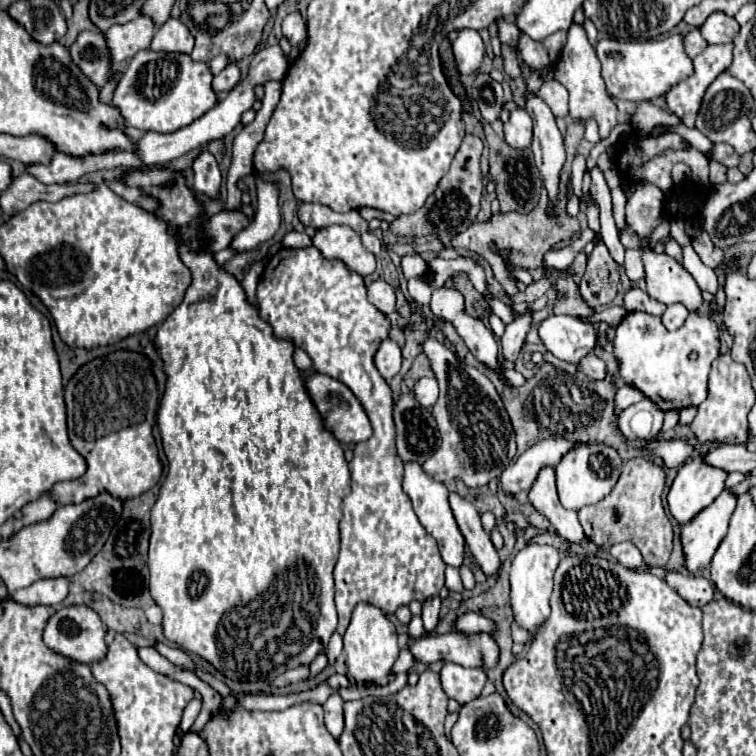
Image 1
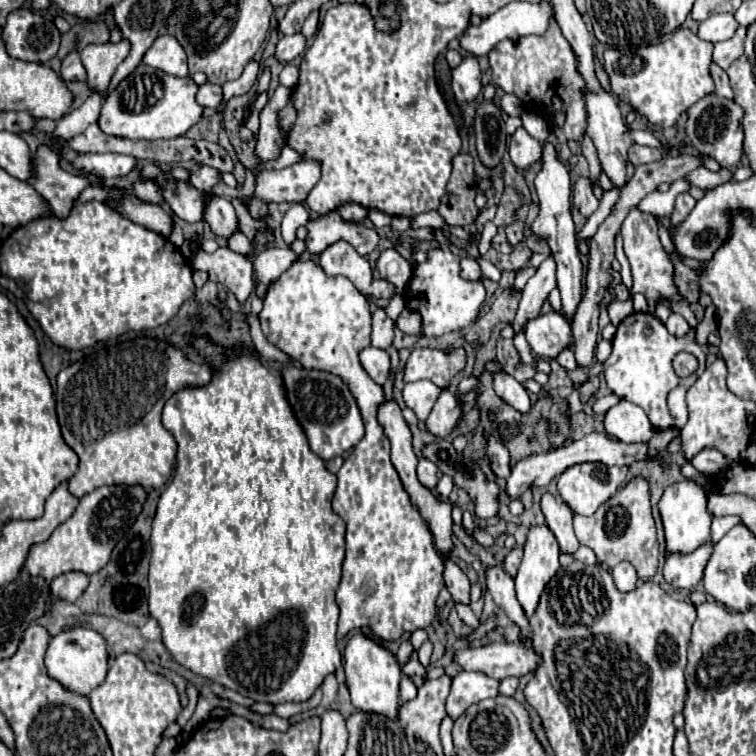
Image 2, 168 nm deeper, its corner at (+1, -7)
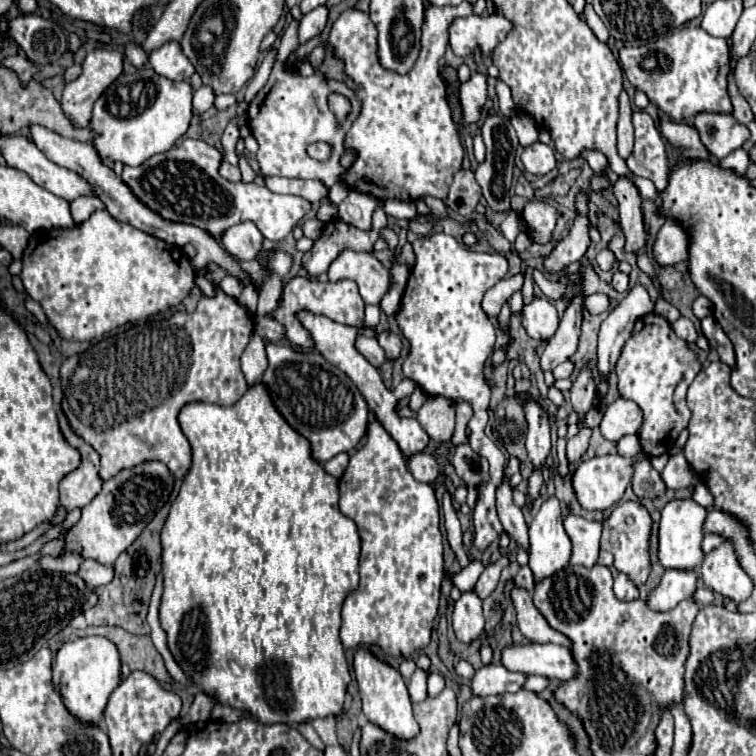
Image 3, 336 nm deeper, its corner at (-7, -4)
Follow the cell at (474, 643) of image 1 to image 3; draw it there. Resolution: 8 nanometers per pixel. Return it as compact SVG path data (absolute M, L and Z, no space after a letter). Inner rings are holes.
M512 643L502 651L502 665L524 675L542 675L552 681L574 677L576 665L570 651L554 643Z

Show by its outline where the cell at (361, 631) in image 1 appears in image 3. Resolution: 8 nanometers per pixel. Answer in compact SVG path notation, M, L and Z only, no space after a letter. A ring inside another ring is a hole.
M358 649L354 655L354 673L356 673L360 697L362 697L362 711L368 717L368 721L380 725L388 733L394 733L396 737L402 737L402 739L416 737L418 735L418 723L414 721L412 701L408 697L406 681L400 675L400 671L390 667L388 663L380 661L368 649Z

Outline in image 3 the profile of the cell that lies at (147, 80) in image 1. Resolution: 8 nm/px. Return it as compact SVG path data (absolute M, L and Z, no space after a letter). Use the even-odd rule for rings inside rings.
M146 65L144 69L138 69L138 73L126 73L120 75L96 101L94 115L92 115L92 129L100 133L98 139L92 141L100 157L110 157L110 161L122 161L124 165L142 165L146 159L150 159L156 153L164 153L176 145L178 139L182 139L188 131L188 125L194 117L192 111L192 85L188 81L170 81L150 69Z

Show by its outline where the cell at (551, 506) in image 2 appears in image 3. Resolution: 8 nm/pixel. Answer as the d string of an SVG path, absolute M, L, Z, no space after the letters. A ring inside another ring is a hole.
M568 515L564 519L564 529L572 541L572 565L592 567L596 565L600 551L600 533L602 525L596 521L586 521L578 515Z

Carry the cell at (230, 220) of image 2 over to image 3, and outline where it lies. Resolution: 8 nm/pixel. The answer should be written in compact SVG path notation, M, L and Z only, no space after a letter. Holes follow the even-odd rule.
M242 221L238 225L232 225L228 227L224 233L222 233L222 243L224 247L248 261L248 259L258 259L258 253L262 249L262 233L258 231L258 227L252 223L252 221Z

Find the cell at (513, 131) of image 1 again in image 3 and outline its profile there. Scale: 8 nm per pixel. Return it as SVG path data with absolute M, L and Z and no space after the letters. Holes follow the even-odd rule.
M536 141L536 143L528 145L528 147L524 147L522 163L524 163L524 169L528 173L534 173L534 175L548 173L548 171L552 171L556 167L554 149L550 145L544 145L542 141Z

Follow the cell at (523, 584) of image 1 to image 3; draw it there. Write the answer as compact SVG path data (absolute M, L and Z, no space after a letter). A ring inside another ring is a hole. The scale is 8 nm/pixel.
M550 497L530 523L530 569L534 583L554 575L570 563L570 537L562 527L560 503Z

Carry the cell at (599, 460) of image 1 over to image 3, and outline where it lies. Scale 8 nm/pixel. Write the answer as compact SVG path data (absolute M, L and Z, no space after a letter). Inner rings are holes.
M640 451L634 457L606 455L606 457L594 457L590 461L582 461L576 467L576 471L572 473L572 489L576 493L578 503L588 511L606 511L606 509L614 507L622 499L622 495L624 495L624 491L632 479L634 463L644 461L644 459L648 459L648 455Z

